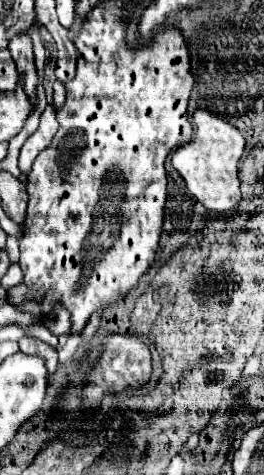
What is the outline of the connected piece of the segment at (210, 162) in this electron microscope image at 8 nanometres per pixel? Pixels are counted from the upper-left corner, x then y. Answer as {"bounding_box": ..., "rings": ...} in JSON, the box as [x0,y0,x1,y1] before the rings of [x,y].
{"bounding_box":[172,110,244,212],"rings":[[[196,110],[194,116],[196,138],[200,142],[199,150],[181,150],[172,156],[172,166],[184,178],[188,190],[194,198],[206,206],[208,210],[226,212],[232,210],[241,199],[240,181],[238,178],[238,162],[244,150],[244,136],[232,124],[224,122],[208,110]]]}

